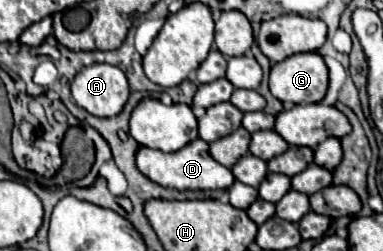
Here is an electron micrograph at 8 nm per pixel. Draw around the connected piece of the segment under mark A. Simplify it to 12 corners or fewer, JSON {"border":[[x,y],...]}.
{"border":[[85,66],[73,100],[93,116],[115,116],[129,98],[125,74]]}

